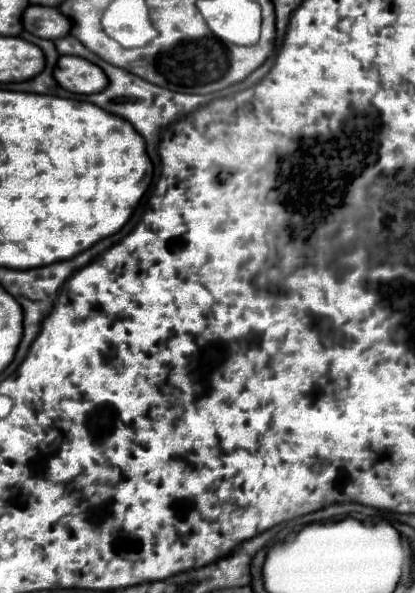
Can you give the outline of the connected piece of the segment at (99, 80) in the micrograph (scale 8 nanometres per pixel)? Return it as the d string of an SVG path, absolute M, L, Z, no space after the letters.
M75 55L59 57L53 77L63 89L79 95L93 95L107 87L105 73L97 65Z

